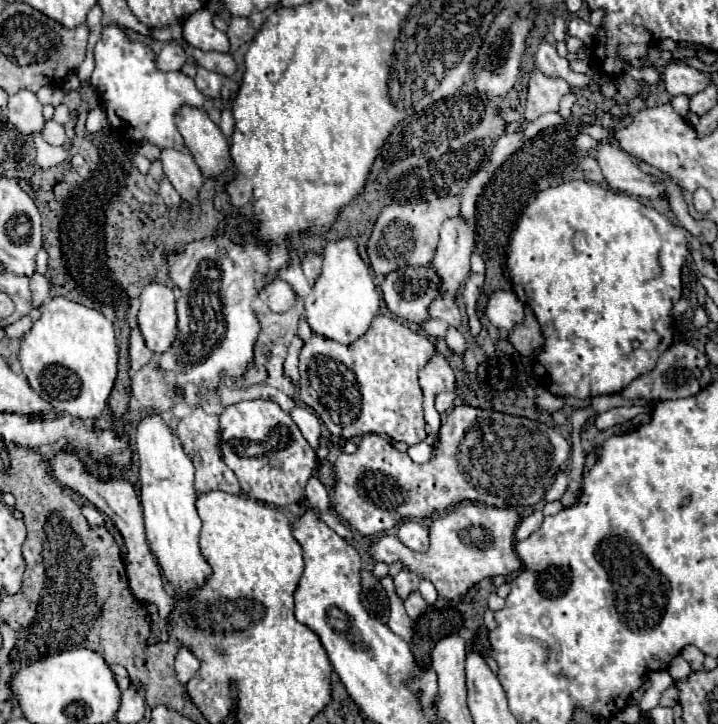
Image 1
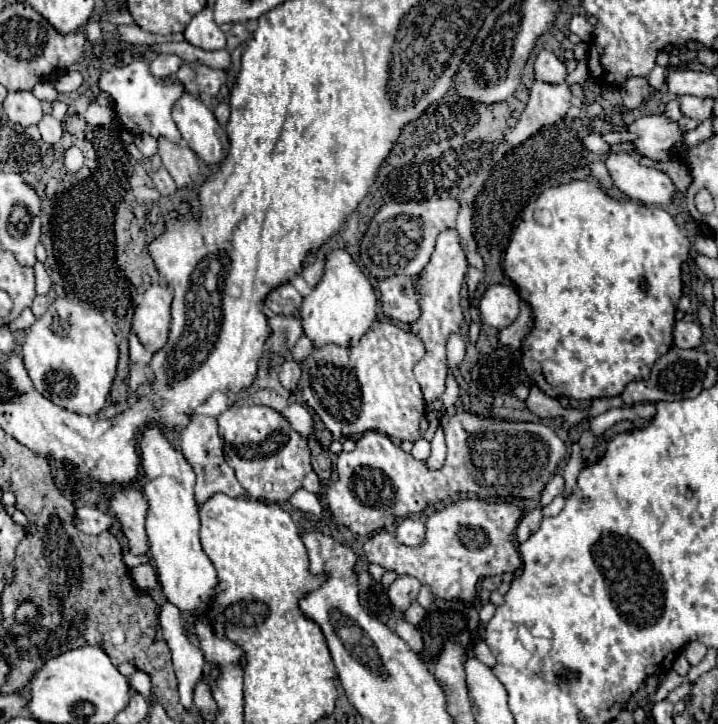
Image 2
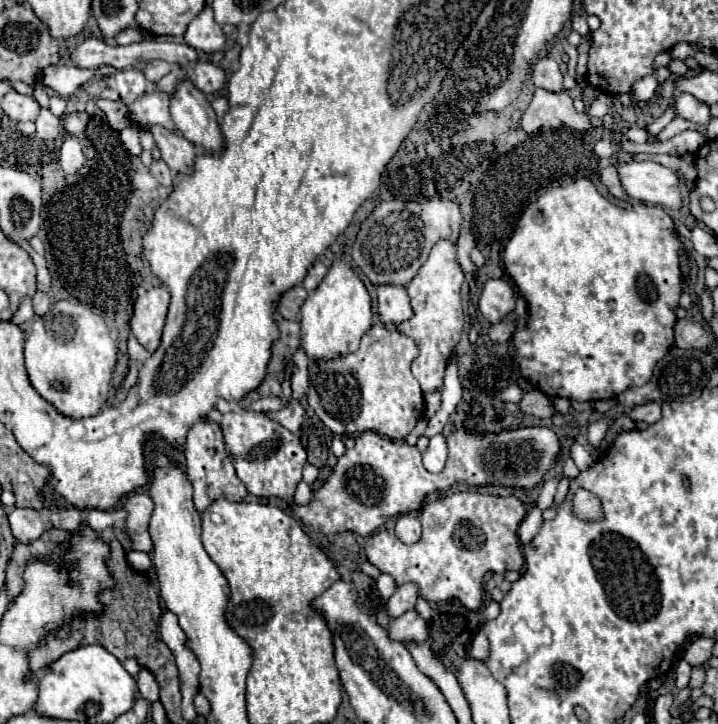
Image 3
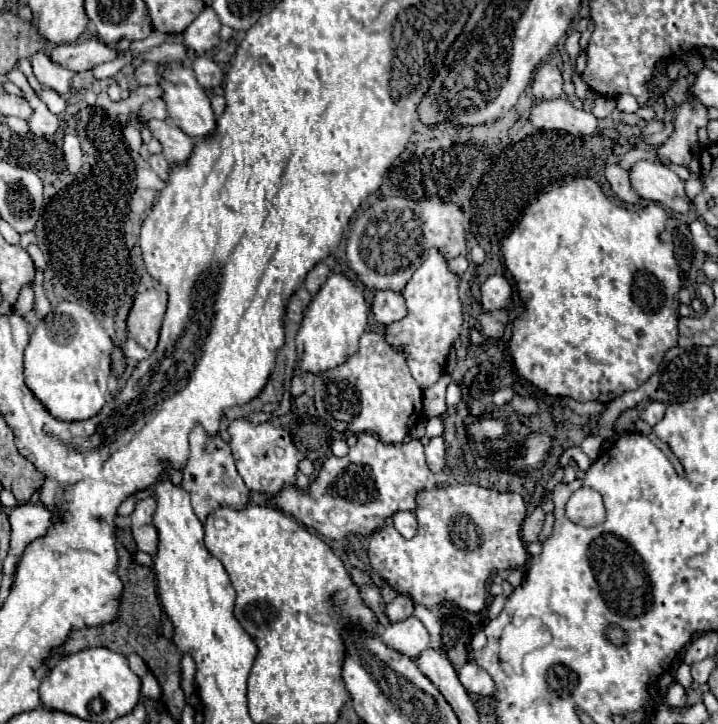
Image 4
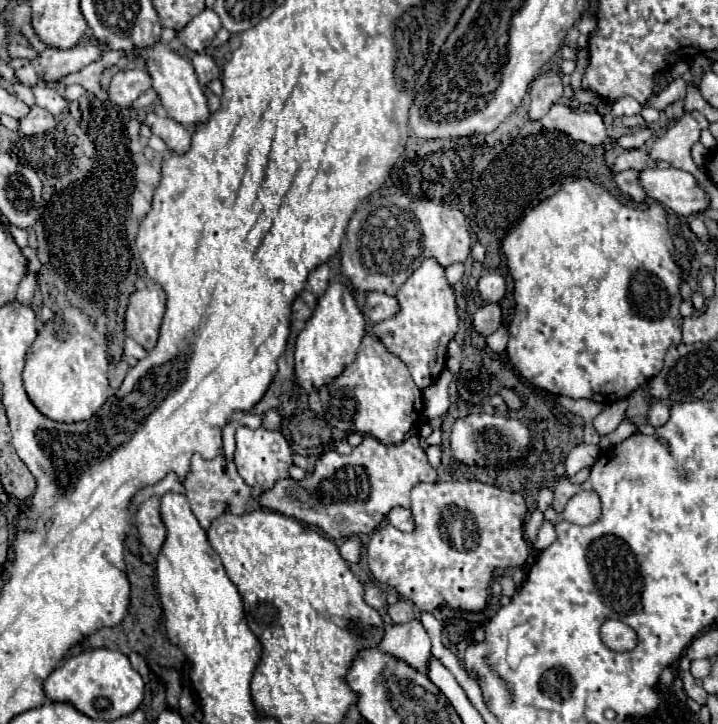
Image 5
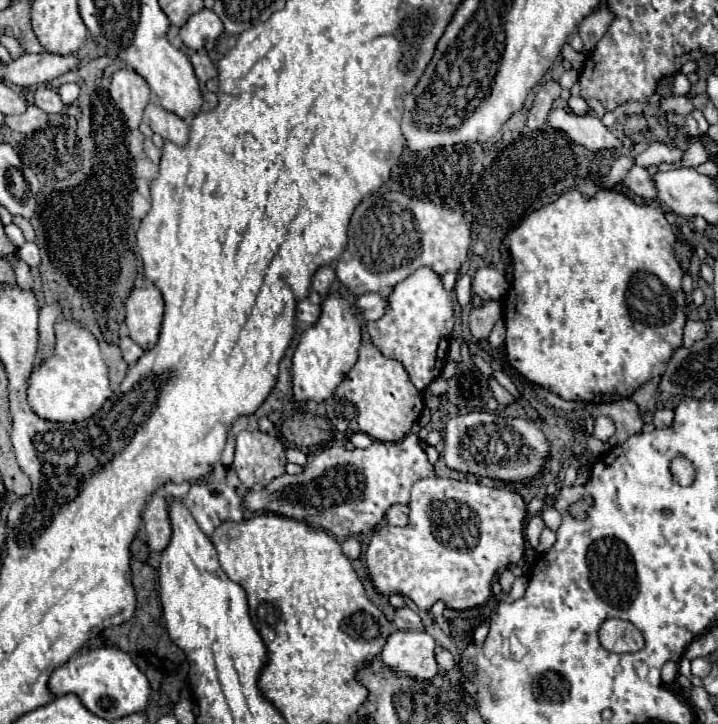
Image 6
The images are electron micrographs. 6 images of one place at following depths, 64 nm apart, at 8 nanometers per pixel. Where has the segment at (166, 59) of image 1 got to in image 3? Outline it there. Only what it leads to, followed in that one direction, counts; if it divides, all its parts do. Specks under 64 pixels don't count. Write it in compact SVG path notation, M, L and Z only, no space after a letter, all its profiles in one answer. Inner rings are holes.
M152 60L152 62L144 64L142 74L144 74L150 82L158 82L162 76L166 76L168 72L172 72L172 70L176 70L176 68L178 68L176 64L168 64L168 62L164 62L164 60Z

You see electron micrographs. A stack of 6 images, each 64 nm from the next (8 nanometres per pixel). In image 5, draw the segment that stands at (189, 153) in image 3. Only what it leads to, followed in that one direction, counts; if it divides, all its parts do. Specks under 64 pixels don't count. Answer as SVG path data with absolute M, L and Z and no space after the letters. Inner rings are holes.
M148 112L144 122L150 126L150 130L160 136L168 150L176 150L176 152L184 152L190 146L190 130L186 126L182 126L180 122L164 116L164 114L156 114L156 112Z

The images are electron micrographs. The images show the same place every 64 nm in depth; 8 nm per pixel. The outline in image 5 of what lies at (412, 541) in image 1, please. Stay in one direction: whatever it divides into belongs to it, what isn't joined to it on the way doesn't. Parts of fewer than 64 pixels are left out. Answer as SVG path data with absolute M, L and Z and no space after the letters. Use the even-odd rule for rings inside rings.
M392 508L388 514L388 522L402 530L402 532L412 532L414 530L414 522L412 522L412 512L408 508Z

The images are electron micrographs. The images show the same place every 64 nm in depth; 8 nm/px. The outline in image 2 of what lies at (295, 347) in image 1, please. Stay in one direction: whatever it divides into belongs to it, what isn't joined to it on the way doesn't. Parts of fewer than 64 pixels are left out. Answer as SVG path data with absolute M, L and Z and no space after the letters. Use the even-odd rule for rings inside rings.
M288 358L280 370L280 382L288 392L294 392L298 386L298 380L300 380L300 366L292 358Z

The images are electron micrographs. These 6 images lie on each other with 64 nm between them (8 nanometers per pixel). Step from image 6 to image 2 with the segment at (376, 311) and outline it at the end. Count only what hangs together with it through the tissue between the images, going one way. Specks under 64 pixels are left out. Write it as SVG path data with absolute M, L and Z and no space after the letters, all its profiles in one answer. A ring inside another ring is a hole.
M394 276L394 278L386 278L378 282L382 310L388 318L404 322L404 324L418 320L420 296L414 290L414 282L416 278L408 278L408 276Z

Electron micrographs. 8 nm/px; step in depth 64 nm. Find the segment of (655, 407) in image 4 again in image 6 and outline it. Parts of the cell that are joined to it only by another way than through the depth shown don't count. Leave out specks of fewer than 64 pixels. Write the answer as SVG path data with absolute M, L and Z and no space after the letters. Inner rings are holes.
M670 408L656 410L656 414L654 414L656 428L668 428L668 426L672 426L672 422L674 422L674 410L670 410Z

